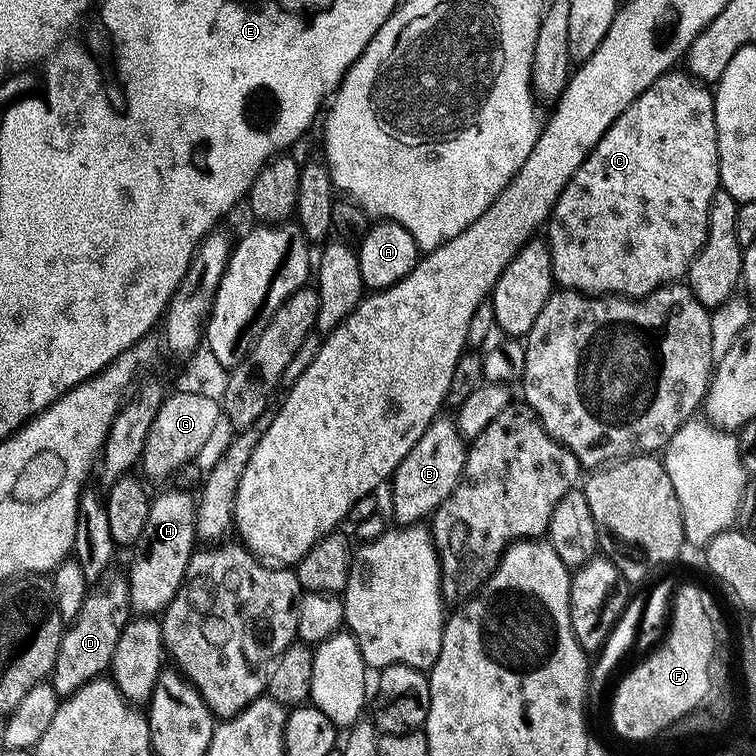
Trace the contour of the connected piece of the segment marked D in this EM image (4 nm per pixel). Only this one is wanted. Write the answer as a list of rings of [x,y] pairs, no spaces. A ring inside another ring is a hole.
[[[120,575],[107,580],[97,583],[85,596],[82,610],[65,627],[62,642],[58,642],[58,658],[52,667],[50,682],[62,698],[71,696],[82,686],[103,677],[109,671],[121,628],[130,619],[127,579]]]

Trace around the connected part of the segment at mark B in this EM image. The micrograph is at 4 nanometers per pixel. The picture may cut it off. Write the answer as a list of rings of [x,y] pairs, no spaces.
[[[437,418],[432,425],[418,438],[418,442],[402,458],[396,467],[396,512],[404,518],[420,518],[420,515],[435,512],[444,499],[456,489],[460,477],[464,475],[464,457],[466,455],[466,440],[460,437],[461,429],[455,419]]]

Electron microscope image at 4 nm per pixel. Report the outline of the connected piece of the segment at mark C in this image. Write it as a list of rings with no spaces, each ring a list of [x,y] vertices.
[[[680,71],[659,76],[610,125],[552,207],[550,224],[556,227],[556,237],[550,240],[550,251],[557,285],[582,286],[585,293],[595,293],[600,280],[596,255],[612,259],[613,268],[604,280],[607,291],[629,298],[643,297],[662,284],[679,281],[687,273],[702,238],[708,234],[708,211],[720,187],[720,159],[713,93]]]

